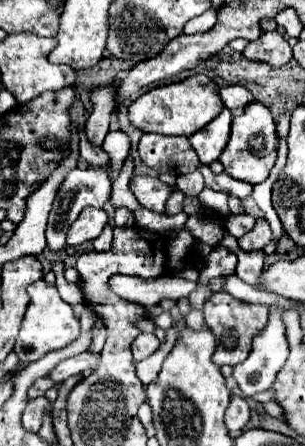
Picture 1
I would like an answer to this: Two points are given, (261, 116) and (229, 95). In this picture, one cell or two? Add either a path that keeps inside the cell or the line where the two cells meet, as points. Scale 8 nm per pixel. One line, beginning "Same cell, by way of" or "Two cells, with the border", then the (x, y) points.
Two cells, with the border (232, 118), (240, 117), (244, 113), (245, 107), (249, 103), (252, 103), (254, 100)

